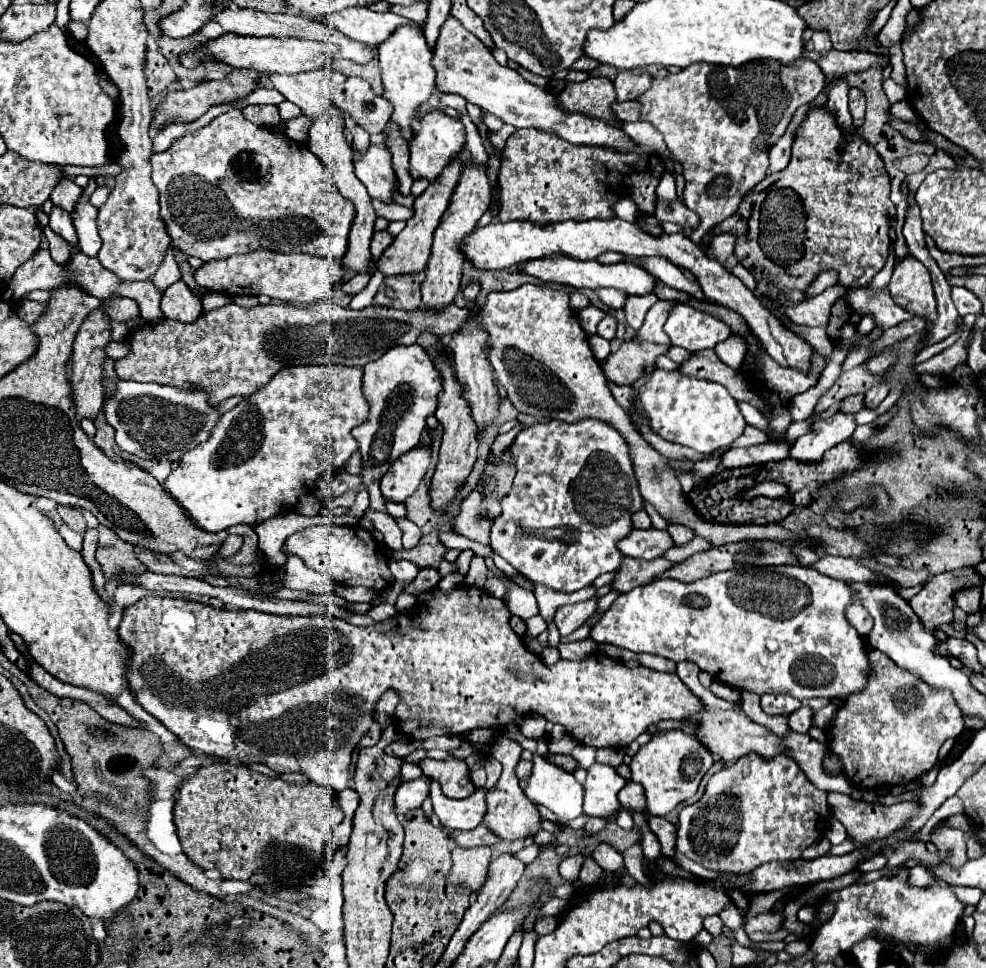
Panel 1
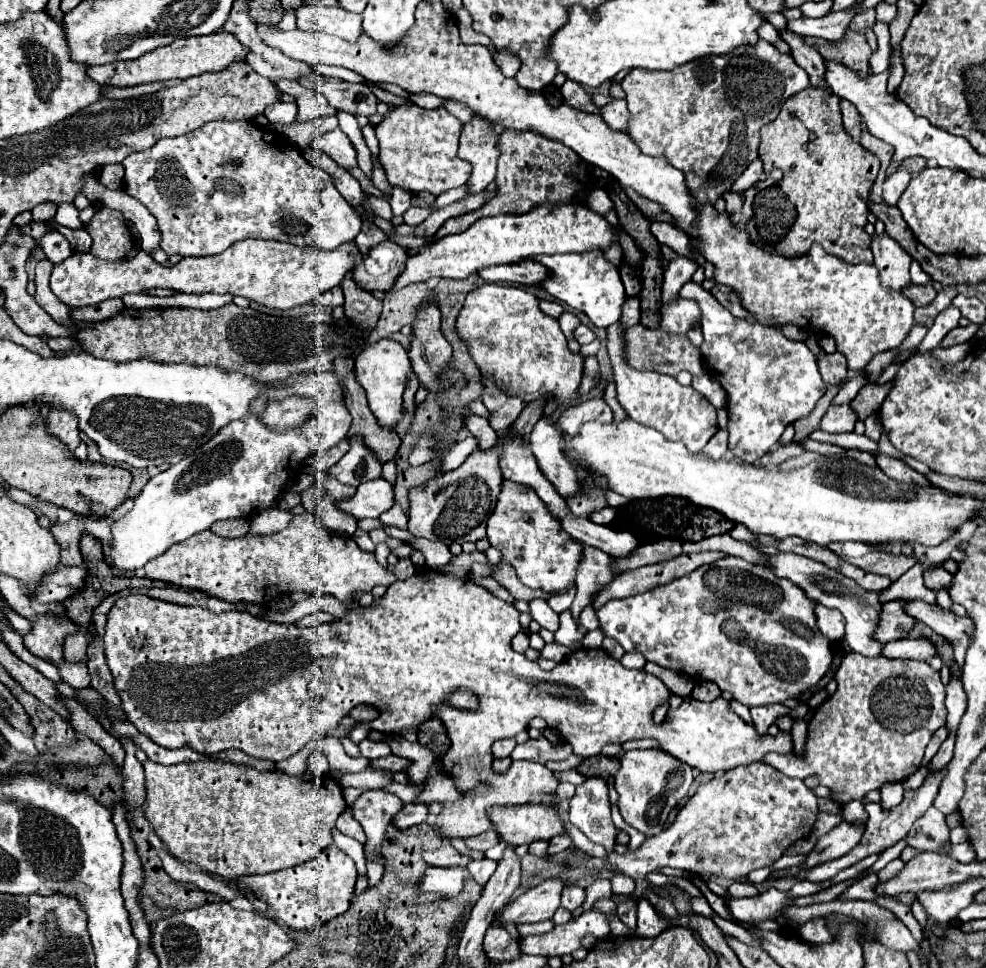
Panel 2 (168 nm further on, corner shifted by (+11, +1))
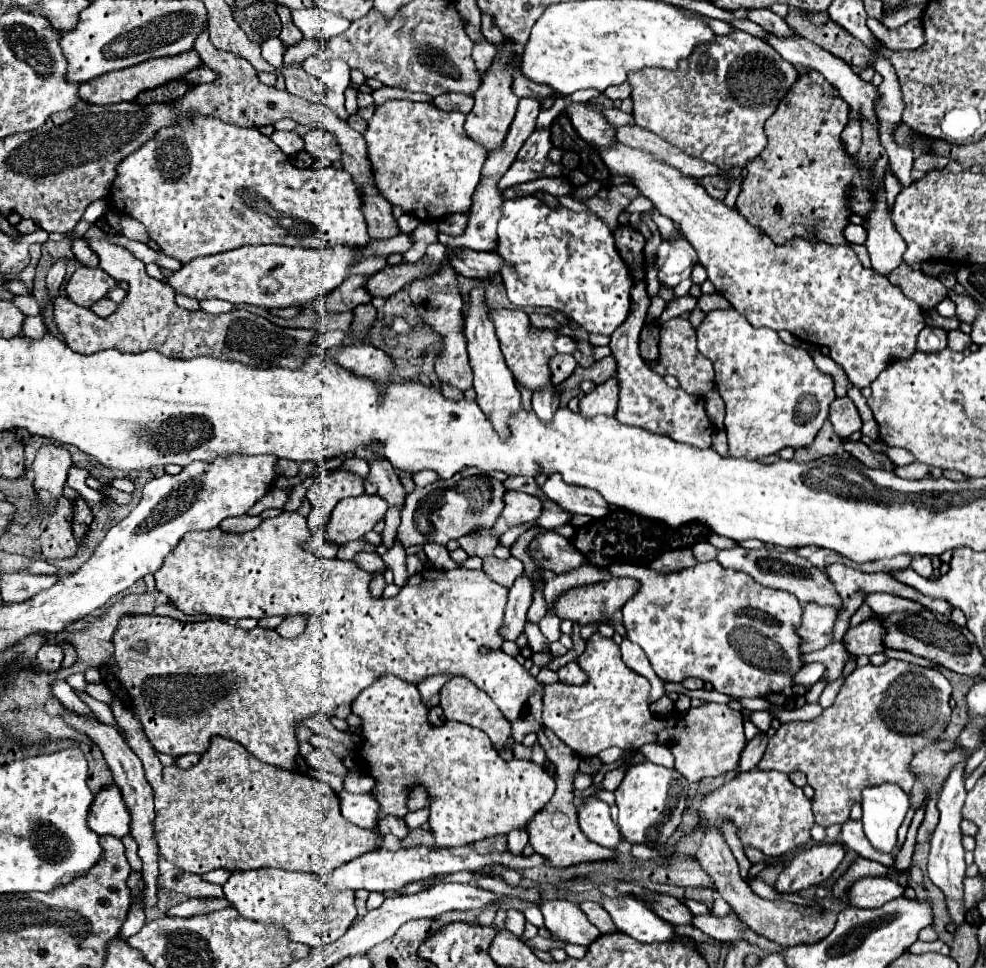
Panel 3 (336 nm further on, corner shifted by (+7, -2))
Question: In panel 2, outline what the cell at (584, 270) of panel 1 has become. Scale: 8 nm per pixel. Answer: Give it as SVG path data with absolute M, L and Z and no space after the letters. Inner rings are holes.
M519 260L493 268L479 268L477 276L499 284L537 284L537 280L545 280L545 268L533 260Z

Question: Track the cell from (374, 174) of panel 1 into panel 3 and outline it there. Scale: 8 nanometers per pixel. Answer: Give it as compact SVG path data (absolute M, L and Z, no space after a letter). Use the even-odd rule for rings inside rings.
M313 129L303 137L305 141L305 151L311 153L315 159L327 159L331 163L341 159L341 147L335 143L335 137L329 135L327 131Z

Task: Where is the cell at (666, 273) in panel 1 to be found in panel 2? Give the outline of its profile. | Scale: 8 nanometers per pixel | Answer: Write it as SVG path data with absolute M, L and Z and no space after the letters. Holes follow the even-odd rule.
M685 284L680 290L680 297L697 300L701 308L701 330L703 330L703 364L705 370L723 386L727 392L727 432L729 432L729 450L733 456L737 456L743 462L757 462L763 454L767 454L777 440L781 438L783 430L809 416L809 412L815 408L819 398L825 394L827 386L821 380L821 374L817 370L817 360L813 352L803 342L793 342L785 338L781 328L777 326L761 326L757 322L747 322L743 318L733 316L727 308L723 308L711 292L703 290L699 284Z

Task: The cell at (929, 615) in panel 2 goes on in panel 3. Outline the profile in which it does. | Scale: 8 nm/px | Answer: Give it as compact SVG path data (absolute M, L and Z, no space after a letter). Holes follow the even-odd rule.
M875 593L869 595L865 599L865 603L871 605L871 609L877 615L889 615L889 613L921 613L921 611L929 611L927 607L921 607L919 603L913 603L911 599L901 599L897 595L889 595L889 593Z

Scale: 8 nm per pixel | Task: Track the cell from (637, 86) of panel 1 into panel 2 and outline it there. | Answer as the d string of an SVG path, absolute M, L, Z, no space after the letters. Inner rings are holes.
M613 100L611 104L601 108L603 120L613 128L613 130L629 130L629 110L625 100Z

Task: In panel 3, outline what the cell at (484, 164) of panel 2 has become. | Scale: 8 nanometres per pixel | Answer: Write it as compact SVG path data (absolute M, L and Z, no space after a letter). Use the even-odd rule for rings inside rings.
M507 43L499 55L495 57L493 65L485 71L483 75L483 83L481 87L477 89L475 93L475 107L473 111L467 115L467 121L465 121L465 131L467 135L479 143L487 153L495 151L495 147L501 147L501 143L505 143L505 135L509 133L509 127L513 123L513 117L515 117L515 109L517 109L517 101L519 97L511 91L511 79L515 75L515 71L509 67L511 63L511 53L515 51L513 49L515 45L513 43Z

